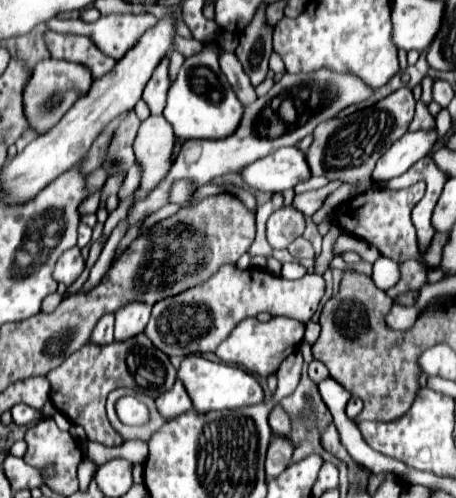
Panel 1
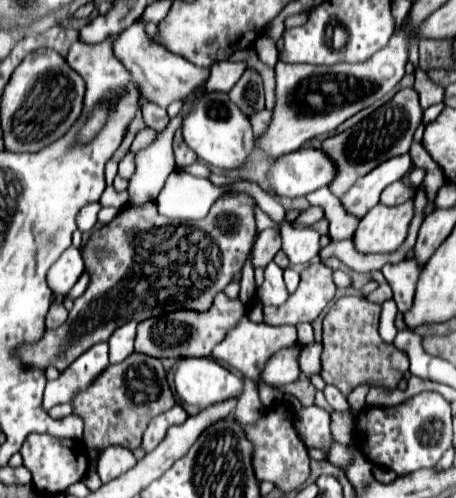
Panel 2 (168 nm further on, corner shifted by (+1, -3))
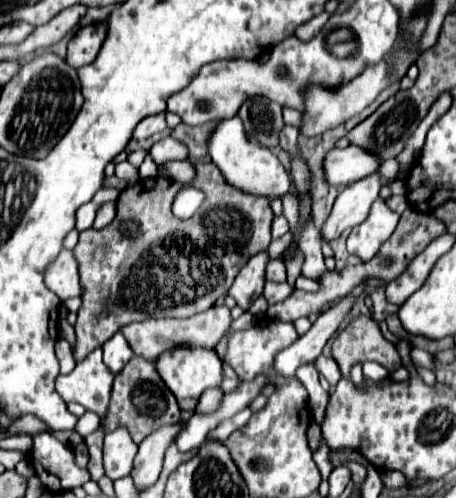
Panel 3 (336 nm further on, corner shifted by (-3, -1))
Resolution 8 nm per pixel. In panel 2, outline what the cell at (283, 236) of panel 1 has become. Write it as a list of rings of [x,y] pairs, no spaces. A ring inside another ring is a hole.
[[[268,228],[264,232],[260,232],[258,242],[254,244],[252,250],[252,266],[262,266],[266,268],[268,262],[272,262],[272,258],[276,256],[276,252],[282,248],[282,236],[280,230],[276,228]]]

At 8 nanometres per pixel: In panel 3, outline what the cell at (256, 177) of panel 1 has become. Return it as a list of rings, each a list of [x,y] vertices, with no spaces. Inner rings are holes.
[[[348,146],[344,150],[336,148],[330,150],[326,160],[324,160],[324,172],[326,180],[334,186],[348,186],[352,182],[358,182],[378,170],[382,160],[378,160],[376,154],[358,148],[358,146]]]

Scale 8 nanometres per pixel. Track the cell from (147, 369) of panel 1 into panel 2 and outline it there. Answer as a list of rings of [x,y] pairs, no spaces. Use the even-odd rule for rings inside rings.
[[[132,352],[126,360],[110,364],[90,386],[80,390],[70,404],[74,414],[84,420],[82,442],[86,448],[102,452],[108,446],[124,446],[128,450],[138,448],[144,426],[148,426],[148,418],[168,410],[168,406],[174,406],[176,400],[166,380],[162,362],[154,356]]]

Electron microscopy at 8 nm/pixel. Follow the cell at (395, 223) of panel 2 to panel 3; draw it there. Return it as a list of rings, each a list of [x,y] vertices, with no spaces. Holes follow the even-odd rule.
[[[378,198],[368,212],[368,218],[354,226],[350,236],[348,236],[348,252],[358,256],[362,262],[368,262],[380,246],[392,236],[392,232],[398,226],[400,216],[392,212],[382,198]]]

